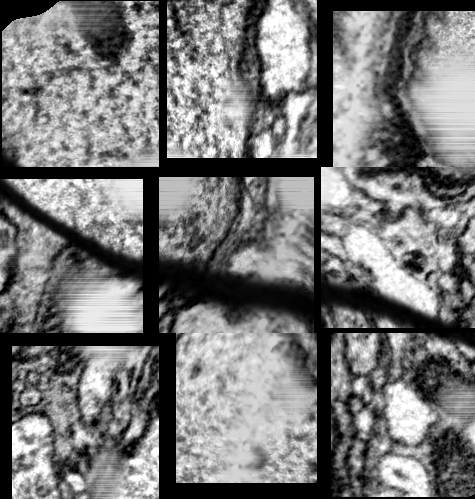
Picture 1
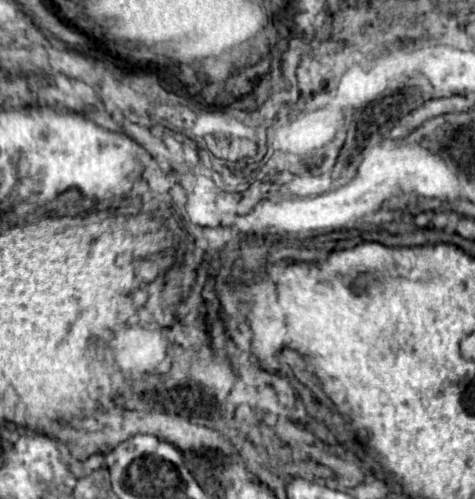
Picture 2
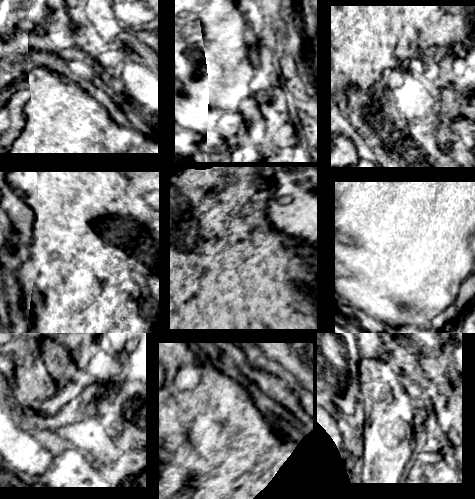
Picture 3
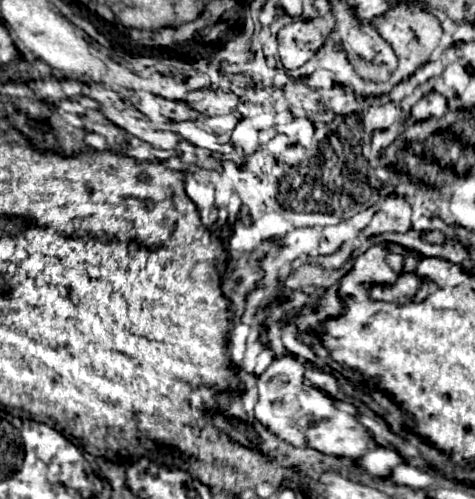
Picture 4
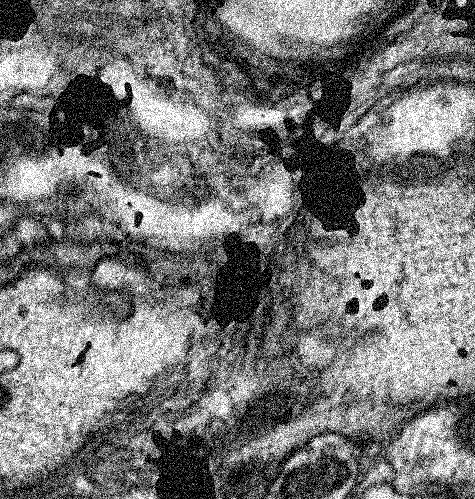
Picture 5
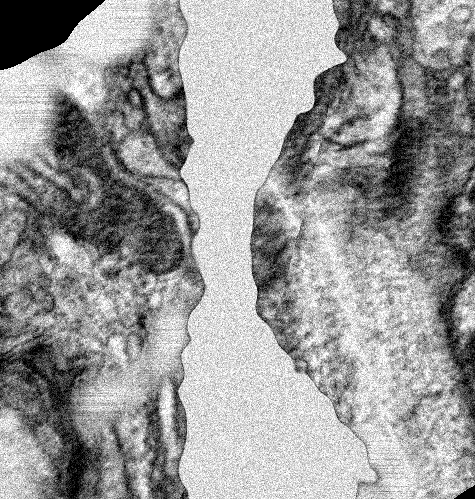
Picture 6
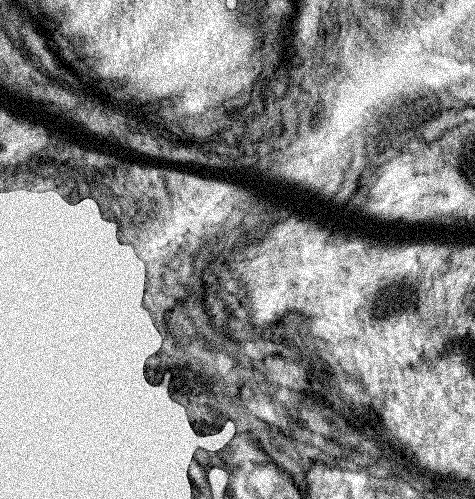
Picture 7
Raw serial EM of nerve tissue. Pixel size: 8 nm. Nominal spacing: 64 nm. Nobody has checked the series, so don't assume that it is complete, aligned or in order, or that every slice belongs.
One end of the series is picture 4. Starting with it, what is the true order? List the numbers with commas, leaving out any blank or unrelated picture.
4, 6, 1, 5, 2, 7, 3

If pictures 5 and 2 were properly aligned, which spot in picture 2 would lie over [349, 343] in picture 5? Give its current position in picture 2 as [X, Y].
[118, 349]

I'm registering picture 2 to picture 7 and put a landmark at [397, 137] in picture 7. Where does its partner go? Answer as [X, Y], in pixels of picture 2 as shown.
[384, 124]

